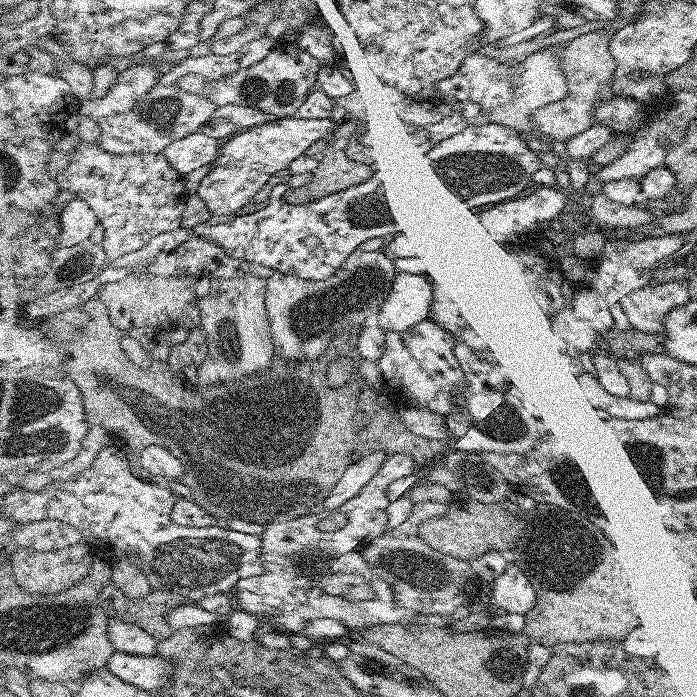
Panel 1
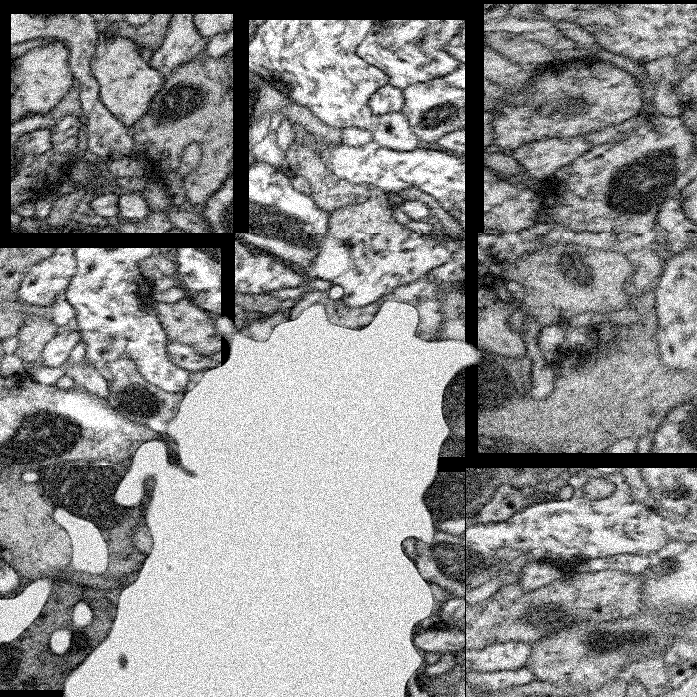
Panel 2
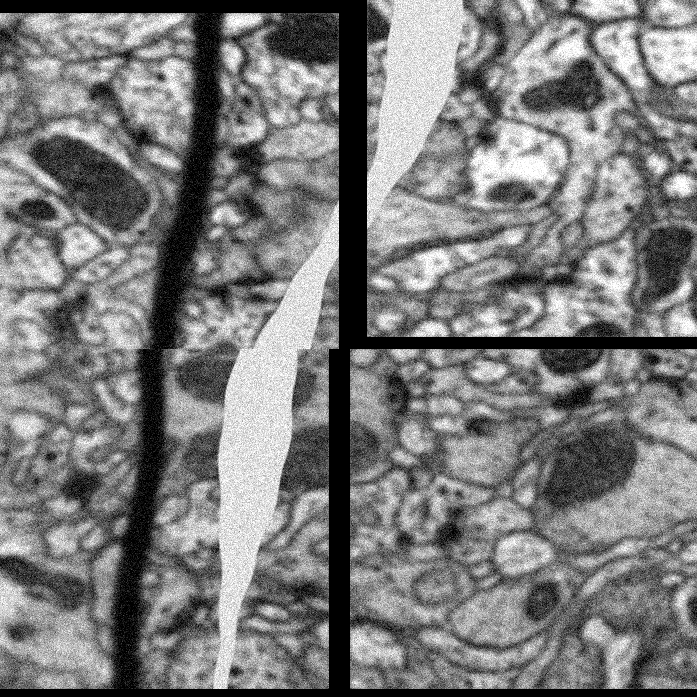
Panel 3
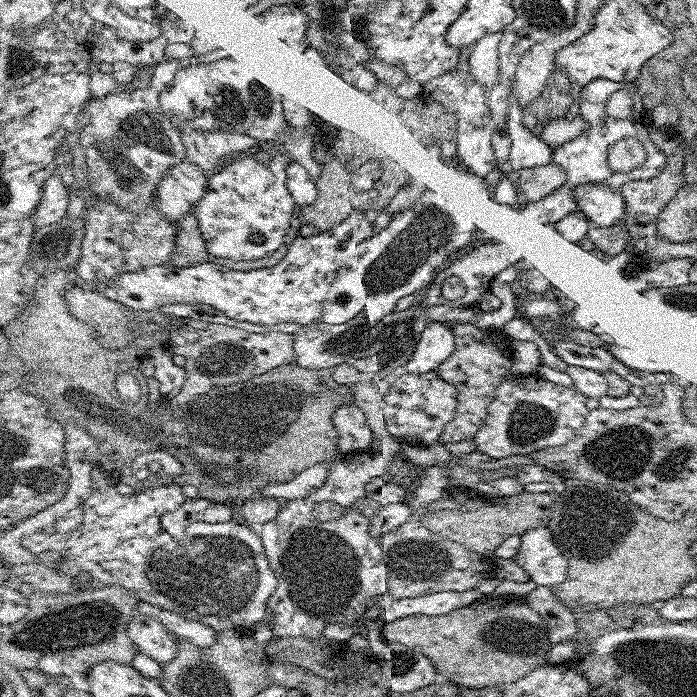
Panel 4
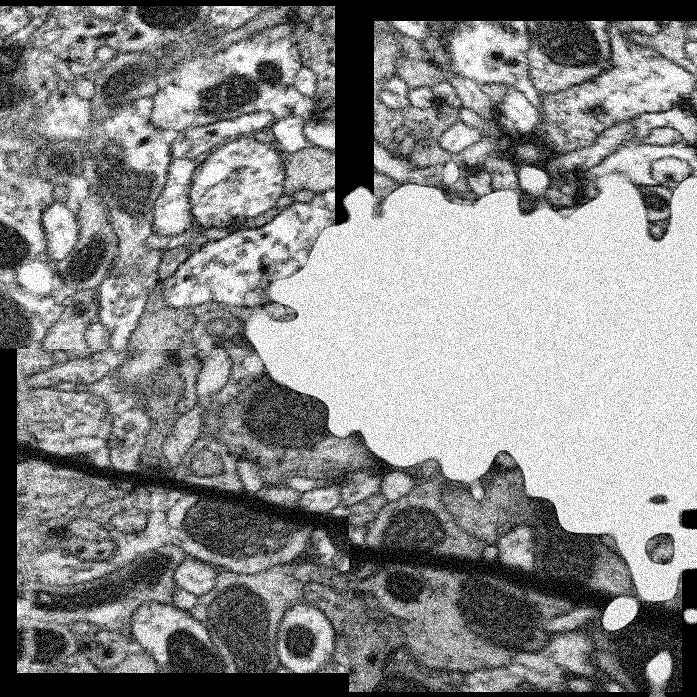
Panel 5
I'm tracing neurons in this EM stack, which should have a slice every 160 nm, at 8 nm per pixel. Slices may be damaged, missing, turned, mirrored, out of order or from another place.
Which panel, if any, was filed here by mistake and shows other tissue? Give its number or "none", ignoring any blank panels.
none

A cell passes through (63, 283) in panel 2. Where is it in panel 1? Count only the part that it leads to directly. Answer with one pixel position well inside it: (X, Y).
(646, 310)

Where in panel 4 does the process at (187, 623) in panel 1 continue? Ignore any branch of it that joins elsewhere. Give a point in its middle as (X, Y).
(200, 635)

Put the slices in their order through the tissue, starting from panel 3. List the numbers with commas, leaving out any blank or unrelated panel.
3, 2, 1, 4, 5

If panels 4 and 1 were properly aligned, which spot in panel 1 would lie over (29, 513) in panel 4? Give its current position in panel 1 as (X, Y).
(38, 476)

